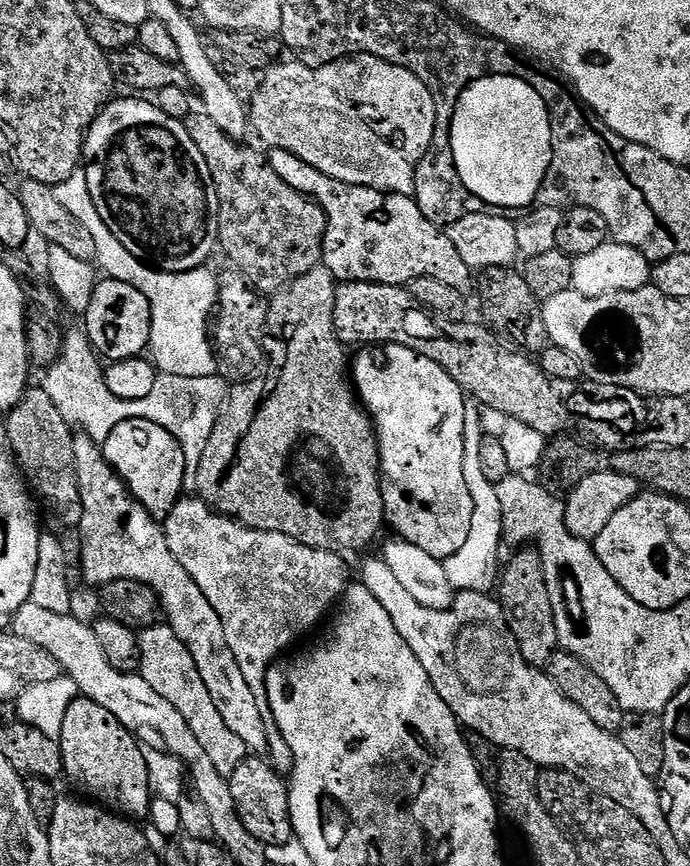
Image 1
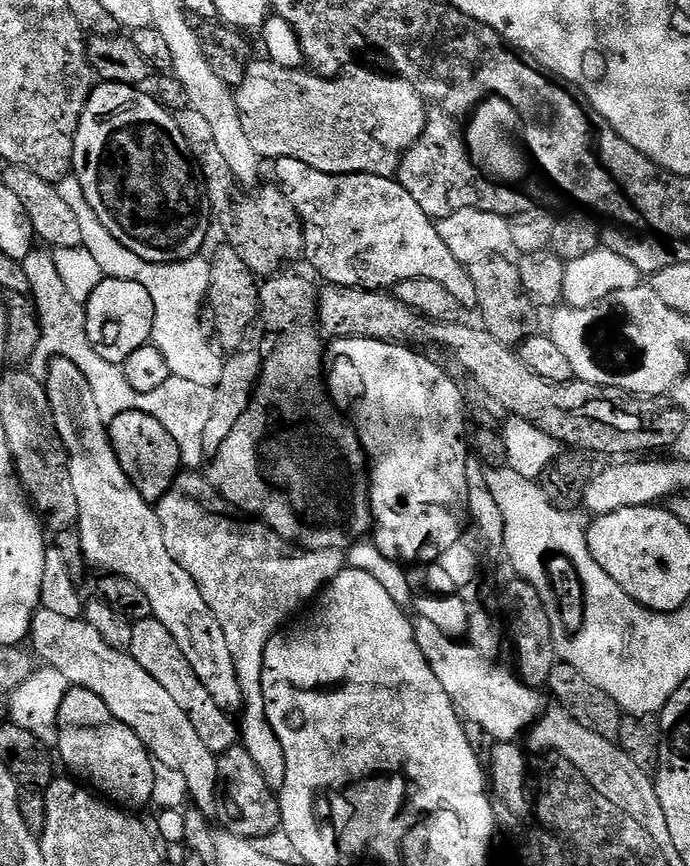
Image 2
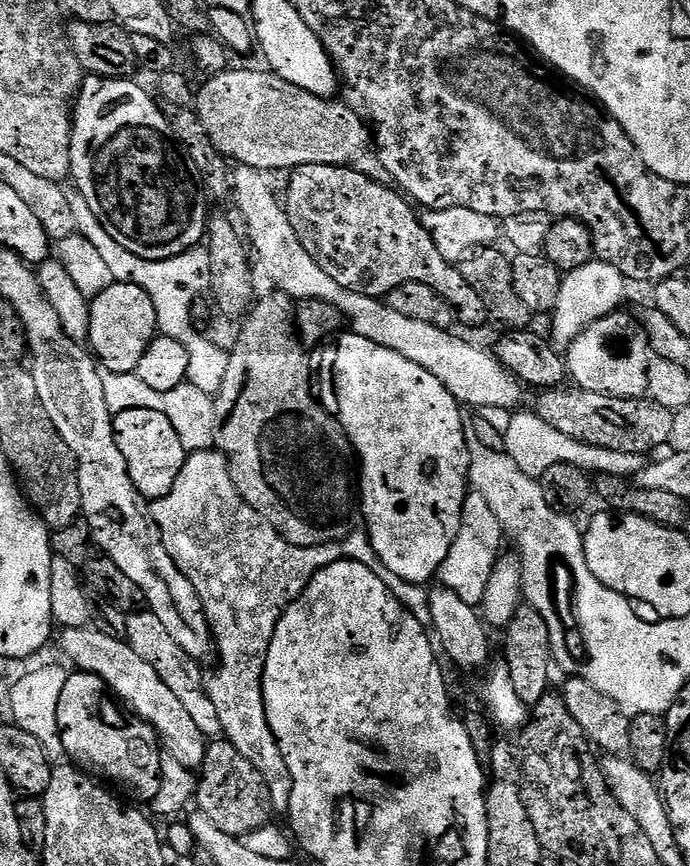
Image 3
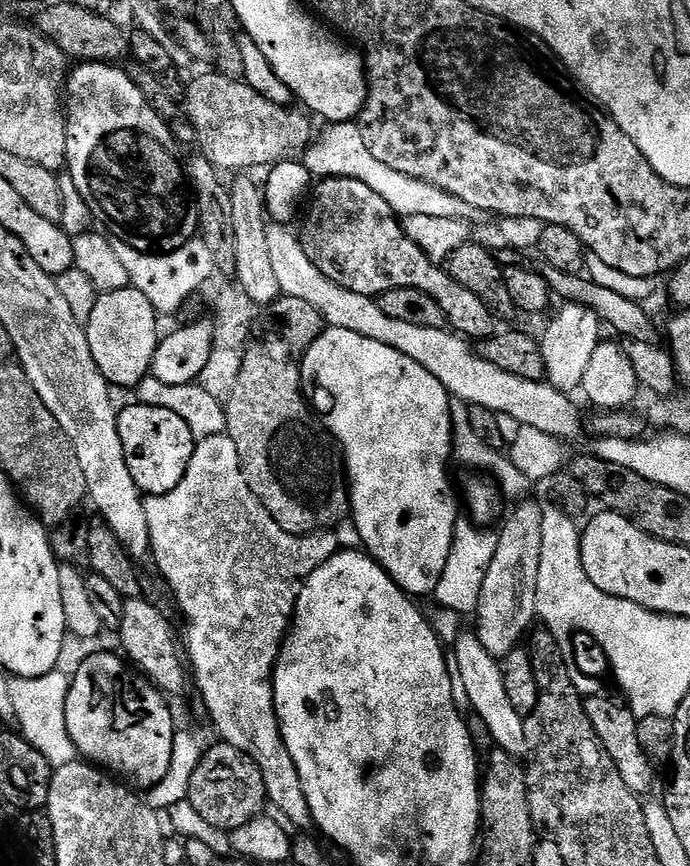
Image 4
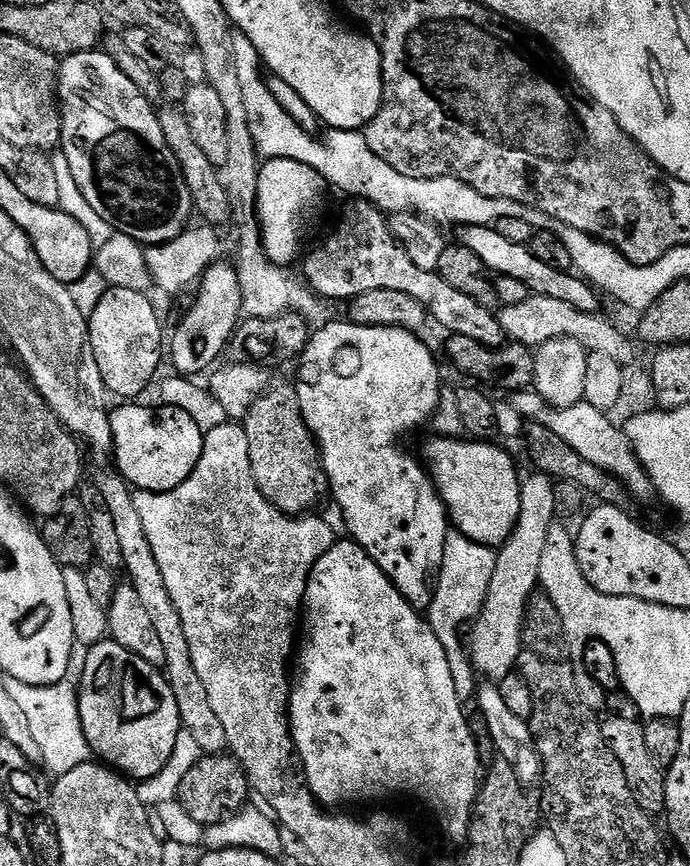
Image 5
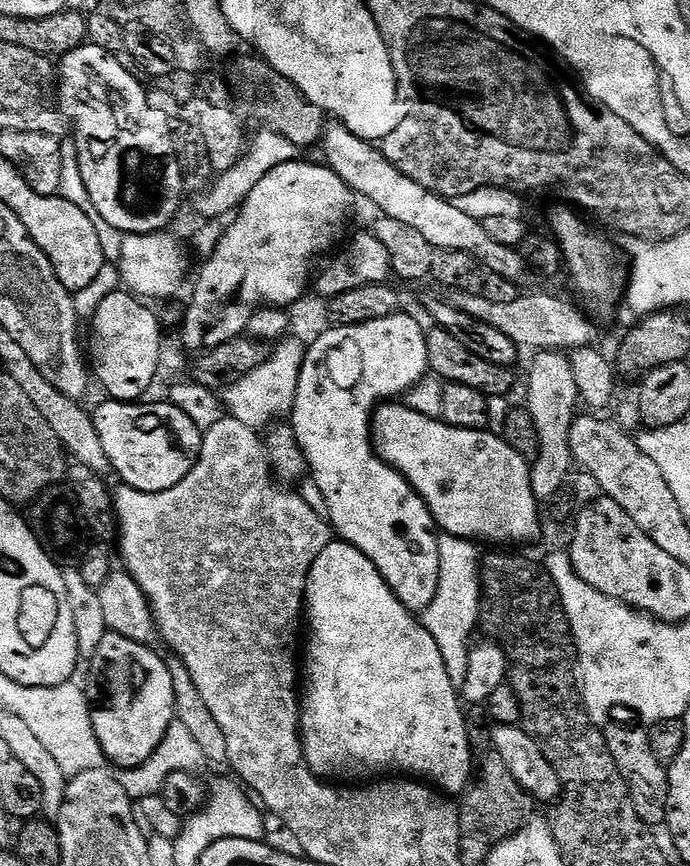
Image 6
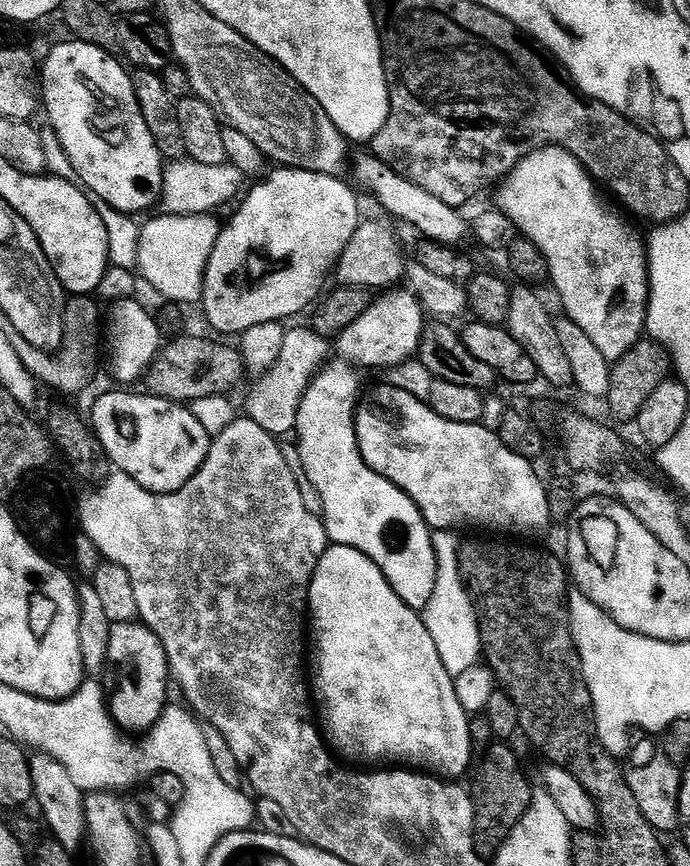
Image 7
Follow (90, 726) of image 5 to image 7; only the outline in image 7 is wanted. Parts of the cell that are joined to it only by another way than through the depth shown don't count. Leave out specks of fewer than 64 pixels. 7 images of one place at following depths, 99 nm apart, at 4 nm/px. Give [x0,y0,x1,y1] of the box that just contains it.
[108,623,170,734]

